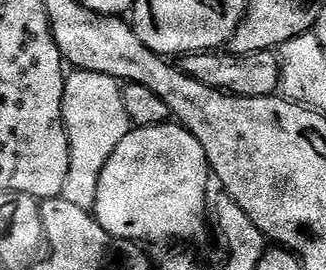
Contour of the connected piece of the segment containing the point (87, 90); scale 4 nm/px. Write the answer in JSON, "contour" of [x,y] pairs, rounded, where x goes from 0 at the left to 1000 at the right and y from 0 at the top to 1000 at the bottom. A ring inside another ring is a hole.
{"contour":[[[230,259],[202,285],[190,444],[215,526],[215,607],[187,733],[267,774],[285,770],[294,744],[301,648],[356,537],[383,519],[405,485],[393,404],[380,404],[374,326],[377,311],[359,293],[319,285],[319,270]]]}

